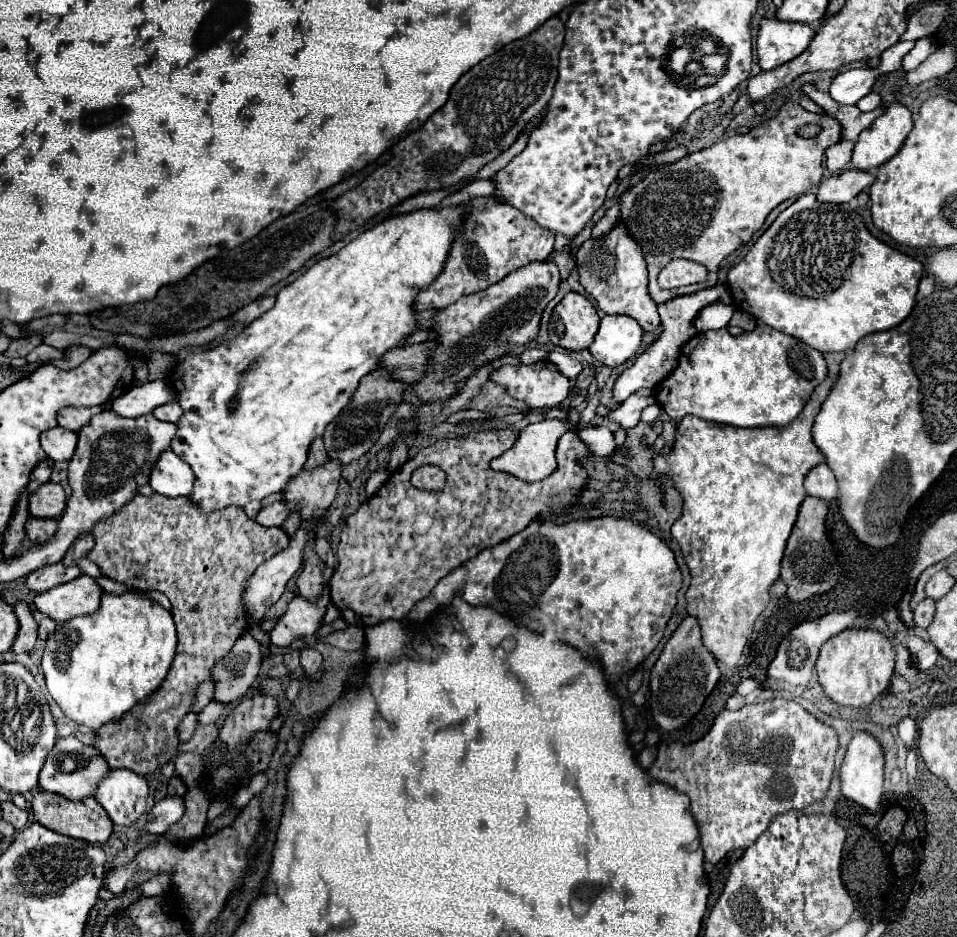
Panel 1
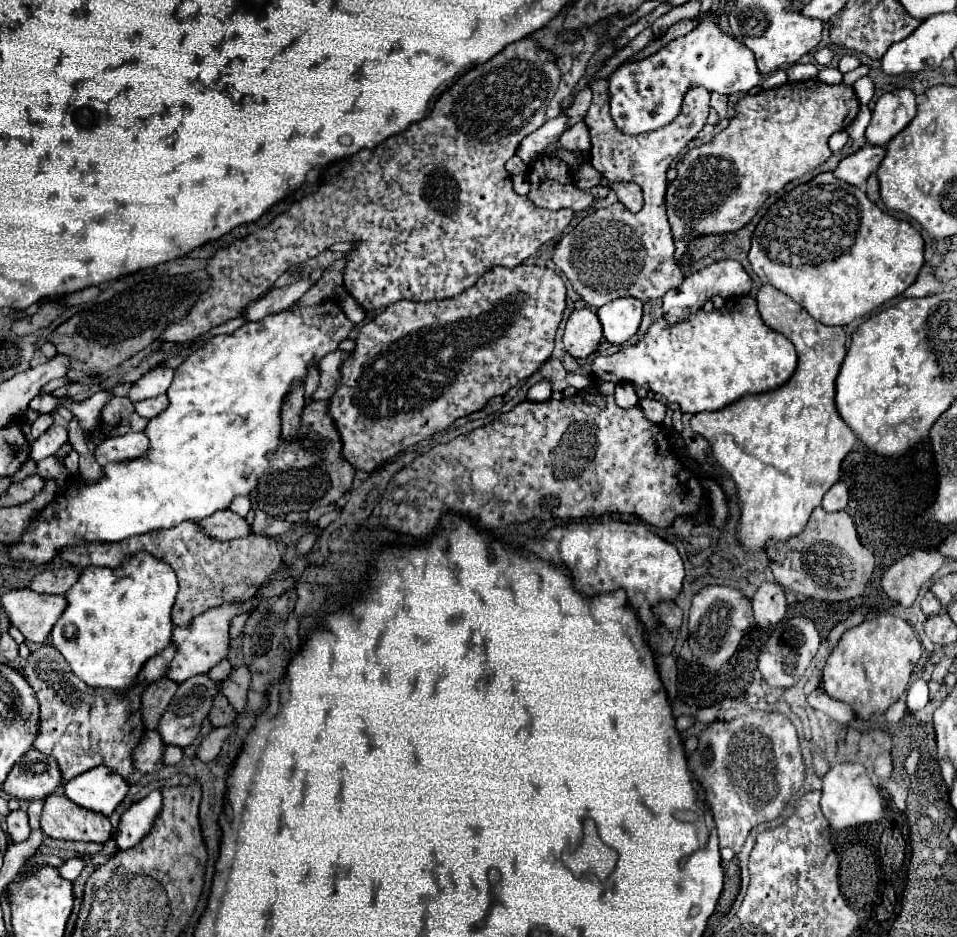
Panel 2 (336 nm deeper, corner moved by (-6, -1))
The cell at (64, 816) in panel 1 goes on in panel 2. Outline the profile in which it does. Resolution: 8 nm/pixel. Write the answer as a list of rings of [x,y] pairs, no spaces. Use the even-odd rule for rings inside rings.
[[[52,794],[44,800],[40,826],[46,836],[58,840],[104,844],[112,838],[112,824],[104,814],[84,810],[64,794]]]

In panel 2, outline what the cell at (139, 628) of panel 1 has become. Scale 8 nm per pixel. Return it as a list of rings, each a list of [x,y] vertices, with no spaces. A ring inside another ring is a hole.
[[[146,552],[118,570],[84,568],[80,580],[66,592],[68,608],[50,632],[52,644],[84,684],[126,690],[142,664],[170,644],[174,628],[170,612],[176,592],[178,582],[172,568]]]

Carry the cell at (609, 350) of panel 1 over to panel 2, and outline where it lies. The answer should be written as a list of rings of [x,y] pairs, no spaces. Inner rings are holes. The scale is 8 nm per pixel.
[[[618,298],[598,308],[598,318],[604,326],[604,338],[610,344],[628,342],[642,320],[642,302],[638,298]]]

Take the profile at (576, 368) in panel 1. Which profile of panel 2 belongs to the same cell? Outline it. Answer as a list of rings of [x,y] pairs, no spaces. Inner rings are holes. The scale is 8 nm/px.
[[[738,296],[728,298],[726,306],[718,312],[698,312],[690,316],[688,320],[680,324],[666,324],[664,318],[654,322],[646,336],[638,340],[640,344],[628,346],[620,352],[609,356],[598,355],[592,365],[591,374],[602,382],[632,382],[634,386],[646,386],[650,392],[664,396],[668,402],[680,404],[680,410],[686,414],[698,414],[698,412],[714,412],[722,410],[734,402],[738,402],[744,396],[750,394],[764,394],[770,390],[776,390],[784,386],[798,366],[798,356],[790,340],[786,340],[782,334],[768,330],[762,322],[756,300],[750,296]]]

